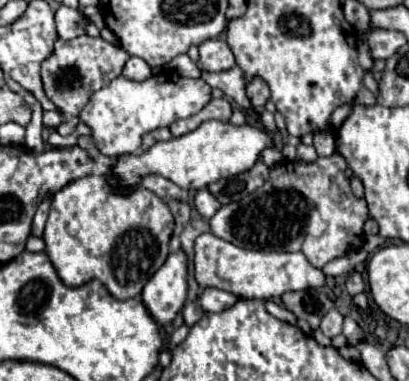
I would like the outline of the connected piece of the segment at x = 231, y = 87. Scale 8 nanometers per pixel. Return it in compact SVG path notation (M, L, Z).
M233 66L227 72L203 72L203 80L213 88L223 90L225 96L229 100L233 100L241 110L245 110L251 118L259 118L259 114L253 110L253 106L245 94L247 82L245 82L245 74L239 66Z

